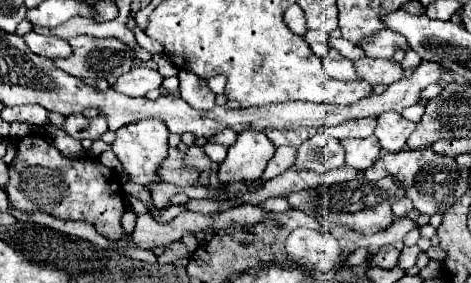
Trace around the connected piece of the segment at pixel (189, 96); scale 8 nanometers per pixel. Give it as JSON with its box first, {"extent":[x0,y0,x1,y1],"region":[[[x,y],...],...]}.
{"extent":[178,70,216,110],"region":[[[180,70],[178,72],[180,78],[180,96],[196,110],[212,110],[214,108],[214,98],[216,94],[208,88],[208,82],[198,78],[196,74],[188,72],[188,70]]]}

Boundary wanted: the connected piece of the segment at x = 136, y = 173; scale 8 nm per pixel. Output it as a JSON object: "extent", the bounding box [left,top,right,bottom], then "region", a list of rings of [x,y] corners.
{"extent":[112,118,170,186],"region":[[[158,118],[138,120],[138,122],[126,124],[116,130],[116,140],[112,142],[112,150],[118,156],[118,160],[122,162],[124,170],[132,178],[132,182],[146,186],[148,182],[156,180],[156,168],[158,168],[162,156],[166,156],[166,152],[168,152],[168,134],[170,132],[168,132],[166,124],[162,124],[162,120],[158,120]]]}

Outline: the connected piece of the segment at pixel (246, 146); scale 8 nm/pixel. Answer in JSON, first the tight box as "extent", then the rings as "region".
{"extent":[220,132,274,182],"region":[[[244,132],[236,144],[228,148],[228,156],[220,164],[222,180],[246,180],[254,182],[262,176],[268,160],[274,156],[274,144],[266,134]]]}

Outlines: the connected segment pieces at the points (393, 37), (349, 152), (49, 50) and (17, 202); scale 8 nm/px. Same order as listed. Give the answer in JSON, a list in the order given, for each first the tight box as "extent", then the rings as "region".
[{"extent":[362,28,410,58],"region":[[[386,28],[382,32],[378,32],[378,36],[374,36],[374,40],[366,40],[366,44],[362,44],[366,56],[370,58],[392,58],[396,50],[410,50],[410,44],[406,42],[404,36],[400,36],[398,32]]]},{"extent":[342,136,380,168],"region":[[[374,136],[370,138],[362,138],[362,140],[354,140],[354,138],[346,138],[342,140],[342,146],[346,150],[346,164],[352,168],[370,168],[370,164],[374,164],[374,160],[380,154],[380,144]]]},{"extent":[24,32,72,60],"region":[[[28,32],[24,36],[28,48],[34,52],[34,54],[40,54],[40,56],[46,56],[50,60],[56,60],[56,58],[68,58],[72,56],[72,46],[58,38],[58,36],[40,36],[36,32]]]},{"extent":[6,134,126,240],"region":[[[30,134],[18,142],[18,154],[8,164],[6,196],[10,206],[20,212],[46,212],[60,220],[84,220],[96,226],[96,230],[112,240],[120,240],[124,230],[120,218],[126,212],[126,204],[120,190],[120,180],[110,168],[100,164],[98,158],[66,158],[44,136]]]}]

